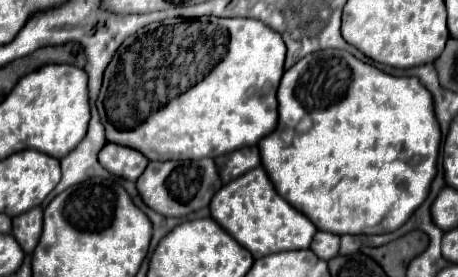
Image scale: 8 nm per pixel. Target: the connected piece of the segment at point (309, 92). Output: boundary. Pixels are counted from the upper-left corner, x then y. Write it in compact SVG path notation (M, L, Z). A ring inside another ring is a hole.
M319 50L313 54L307 54L301 58L295 66L291 66L283 78L281 86L277 90L277 100L279 100L279 122L277 128L267 134L265 138L259 140L259 152L261 152L261 166L265 168L269 180L273 182L277 194L285 198L293 208L303 212L319 230L331 232L331 234L387 234L403 226L411 214L423 204L423 200L429 194L431 180L437 174L437 154L439 154L439 144L441 144L441 130L439 124L435 122L435 110L431 110L431 94L427 94L427 88L417 80L409 76L389 76L381 72L375 66L369 66L355 56L351 56L345 50ZM419 156L421 162L411 164L411 160Z

